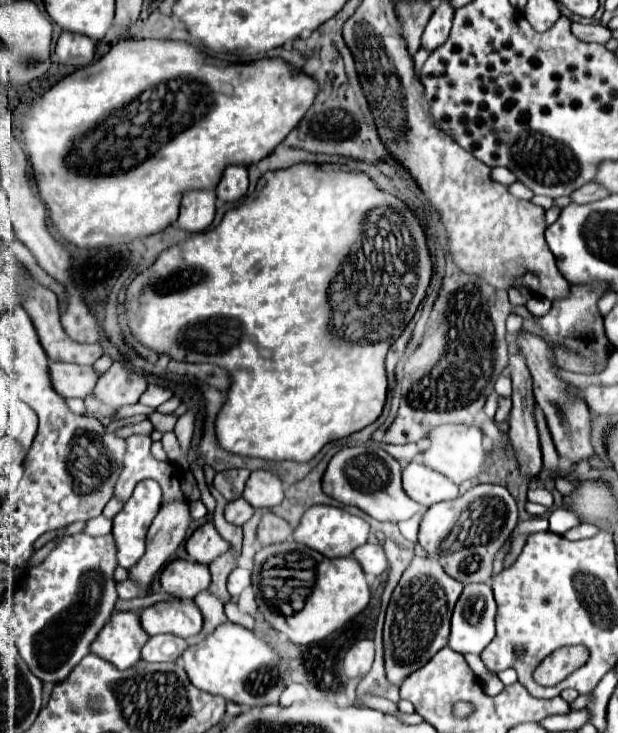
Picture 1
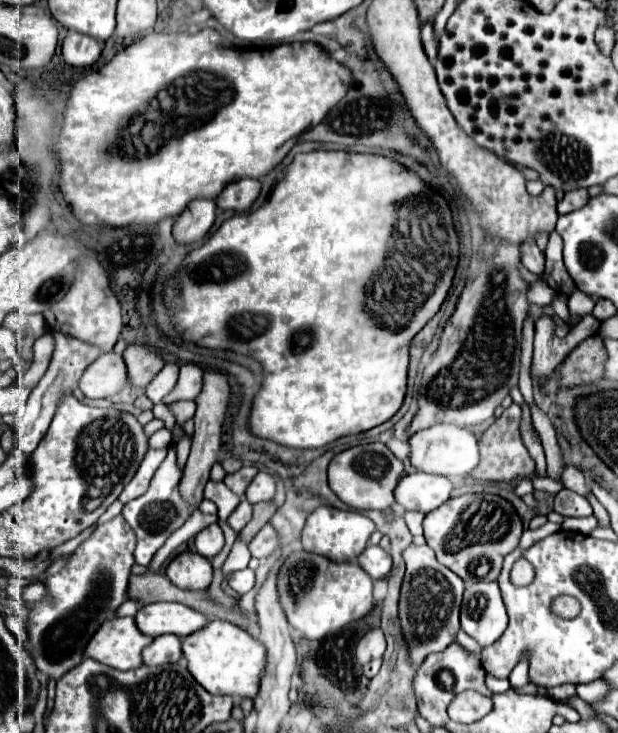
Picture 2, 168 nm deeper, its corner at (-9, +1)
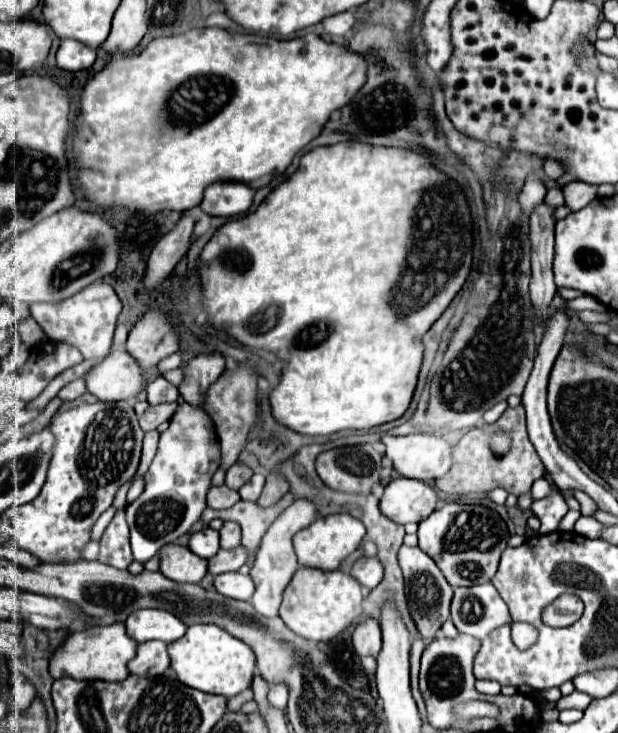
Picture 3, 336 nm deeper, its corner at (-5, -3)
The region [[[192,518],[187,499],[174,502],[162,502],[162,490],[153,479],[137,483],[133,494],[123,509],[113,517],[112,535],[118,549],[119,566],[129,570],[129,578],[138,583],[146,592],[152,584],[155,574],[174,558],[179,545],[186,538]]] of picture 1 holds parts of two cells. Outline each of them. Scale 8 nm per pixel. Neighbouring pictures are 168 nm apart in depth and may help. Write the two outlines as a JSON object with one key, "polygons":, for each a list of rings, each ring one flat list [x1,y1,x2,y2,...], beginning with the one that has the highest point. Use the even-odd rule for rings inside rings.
{"polygons":[[[145,479,137,483,133,494,127,502,124,502,123,509,113,517,112,520,112,535,116,541,118,549,119,566,130,570,137,564,138,560,142,559,142,555,146,551,146,536,153,519,160,511,162,505,162,490,159,483,153,479]],[[177,499,174,502,162,502,160,511,157,516,150,523,146,536,146,551,142,555,142,559,134,564,133,568,129,570,129,578,138,583,146,592,152,584,155,574,166,565,169,560,174,558,175,552,179,545,186,538,187,529,190,527,192,518,190,514,189,502,187,499]]]}

